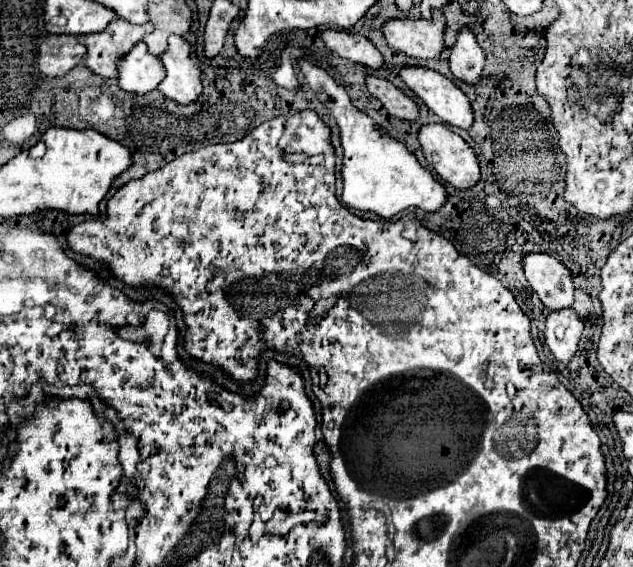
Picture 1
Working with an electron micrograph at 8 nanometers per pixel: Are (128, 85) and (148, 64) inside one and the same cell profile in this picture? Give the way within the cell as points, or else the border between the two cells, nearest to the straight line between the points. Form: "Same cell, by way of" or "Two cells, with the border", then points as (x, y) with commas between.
Same cell, by way of (134, 72)

